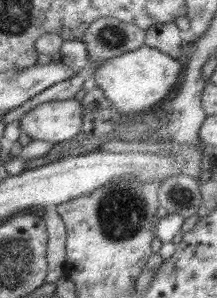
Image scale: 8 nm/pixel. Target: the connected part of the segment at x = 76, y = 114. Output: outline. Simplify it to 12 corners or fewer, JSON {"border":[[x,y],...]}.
{"border":[[80,102],[40,103],[17,120],[20,133],[54,144],[81,131]]}

